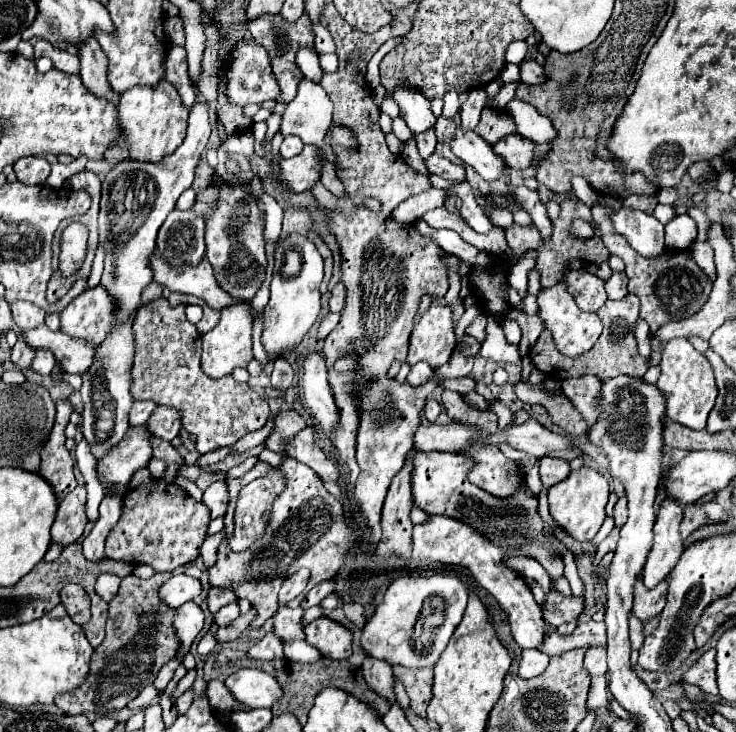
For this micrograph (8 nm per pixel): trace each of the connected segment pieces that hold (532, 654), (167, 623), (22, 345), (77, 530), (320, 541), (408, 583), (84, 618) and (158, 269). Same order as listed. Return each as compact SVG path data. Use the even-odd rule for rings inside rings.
M525 649L519 661L519 677L529 679L541 675L547 665L549 665L549 657L545 653L541 653L539 649Z
M133 573L123 577L119 593L109 603L107 635L93 653L89 681L85 681L81 689L69 693L69 697L57 697L55 701L65 715L91 711L107 715L123 709L147 685L151 685L157 677L157 671L175 657L179 641L173 629L173 617L177 611L165 605L159 597L159 587L169 577L171 573L155 573L151 579L139 579Z
M23 335L17 339L15 347L13 347L13 355L11 355L11 361L19 367L19 369L31 369L31 363L33 363L33 357L35 357L35 349L29 347L23 339Z
M77 485L61 503L57 509L57 519L51 527L53 543L71 545L75 543L87 525L85 515L85 487Z
M289 409L289 411L281 411L275 417L275 429L269 435L269 439L265 441L265 447L279 453L283 457L279 467L273 467L265 461L259 461L251 471L255 473L255 477L265 475L271 469L277 469L283 473L285 477L285 489L283 493L275 499L275 513L273 513L273 521L269 523L269 529L265 533L265 537L261 541L257 541L257 545L253 545L251 549L243 551L243 553L233 553L229 549L229 540L233 535L233 515L235 515L235 503L237 503L237 489L235 483L249 483L251 481L251 471L239 479L229 479L227 487L229 487L229 507L224 515L224 531L227 531L227 538L217 553L217 563L207 571L209 573L209 583L213 587L229 587L237 593L239 599L249 599L249 603L259 611L257 617L253 619L251 627L261 627L267 619L273 617L273 613L277 611L277 593L281 587L281 581L287 577L289 571L293 571L295 567L309 567L311 569L311 579L309 579L309 587L317 585L323 579L331 579L339 573L341 565L345 563L345 559L349 557L351 549L357 545L359 541L359 533L355 527L351 527L347 523L347 515L343 511L343 505L325 489L323 481L303 463L299 463L297 459L291 459L287 455L285 445L299 435L305 429L305 421L303 417Z
M411 573L397 577L381 605L377 605L373 617L363 629L361 645L367 655L385 659L391 665L401 663L405 667L433 665L453 635L457 623L467 607L467 587L459 575L451 573Z
M75 583L65 585L61 589L61 603L67 607L67 613L73 621L77 621L79 625L89 623L89 619L91 619L91 611L89 611L91 599L81 585L75 585Z
M155 251L153 261L149 261L149 263L153 265L153 279L161 285L167 285L169 291L195 295L195 297L203 299L207 305L211 305L213 309L223 309L231 303L239 303L239 299L229 297L217 285L215 277L213 277L213 269L207 259L197 267L169 269L169 265L165 265L165 261L161 261L161 255Z

